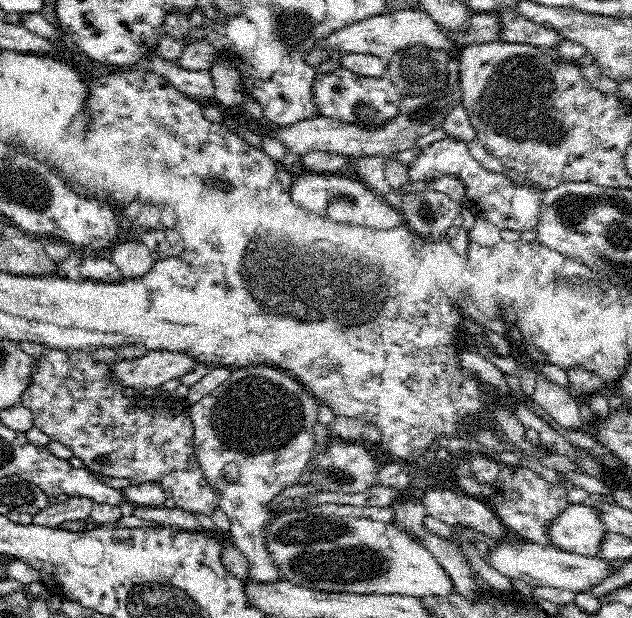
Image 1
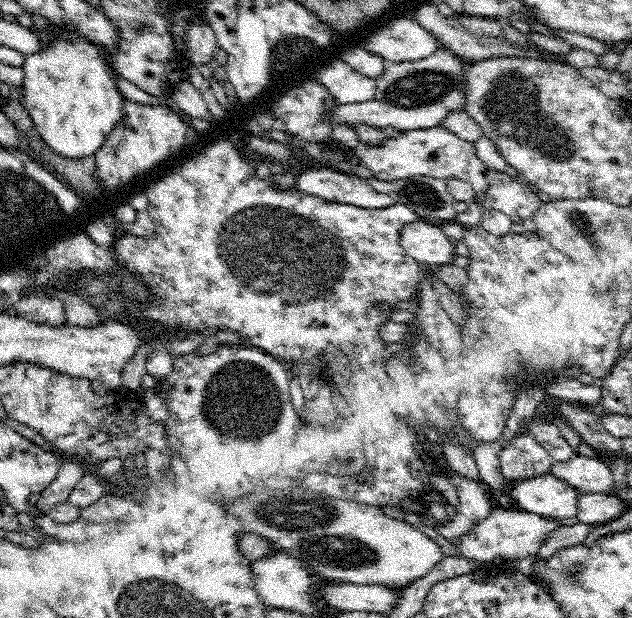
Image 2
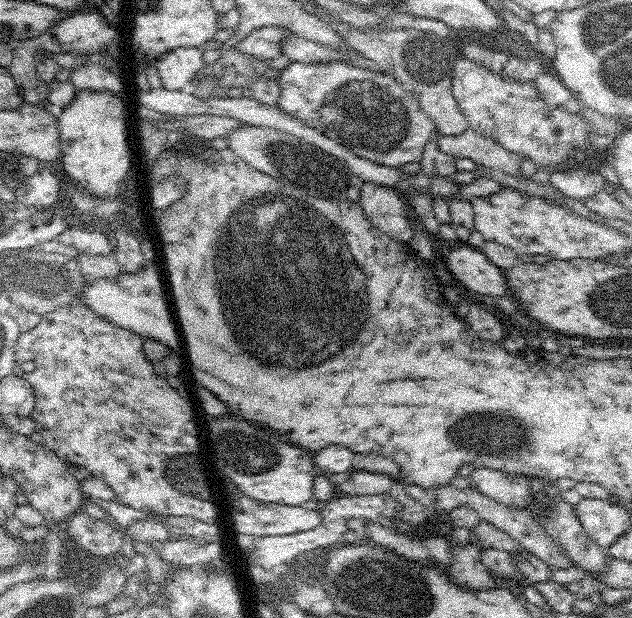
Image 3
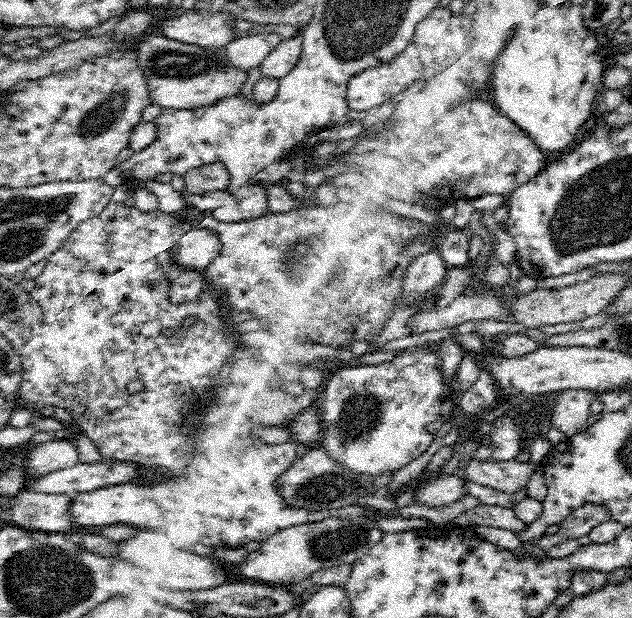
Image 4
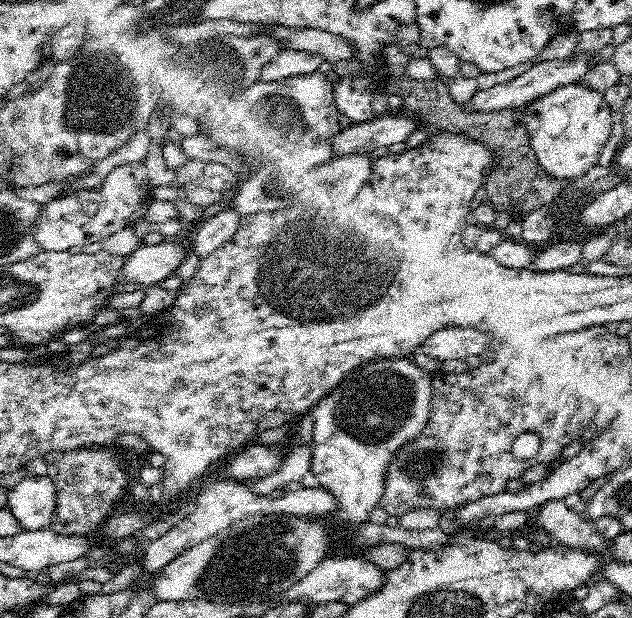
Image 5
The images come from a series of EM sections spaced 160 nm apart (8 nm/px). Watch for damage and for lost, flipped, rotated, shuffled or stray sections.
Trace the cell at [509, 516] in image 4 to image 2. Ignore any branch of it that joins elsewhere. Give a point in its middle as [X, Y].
[110, 508]

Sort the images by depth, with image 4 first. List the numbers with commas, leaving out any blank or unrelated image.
4, 2, 1, 5, 3

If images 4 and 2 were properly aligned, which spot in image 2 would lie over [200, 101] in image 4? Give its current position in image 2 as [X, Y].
[428, 117]

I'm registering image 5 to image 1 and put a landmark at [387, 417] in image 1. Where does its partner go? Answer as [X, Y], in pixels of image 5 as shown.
[261, 402]

